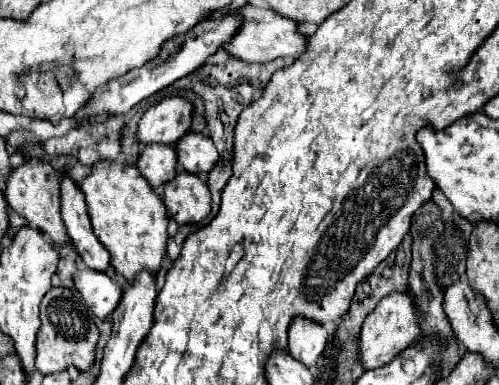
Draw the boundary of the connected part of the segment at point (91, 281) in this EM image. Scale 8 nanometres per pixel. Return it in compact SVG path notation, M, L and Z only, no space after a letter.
M80 268L74 274L74 286L98 318L112 314L122 298L122 288L108 274L90 268Z

